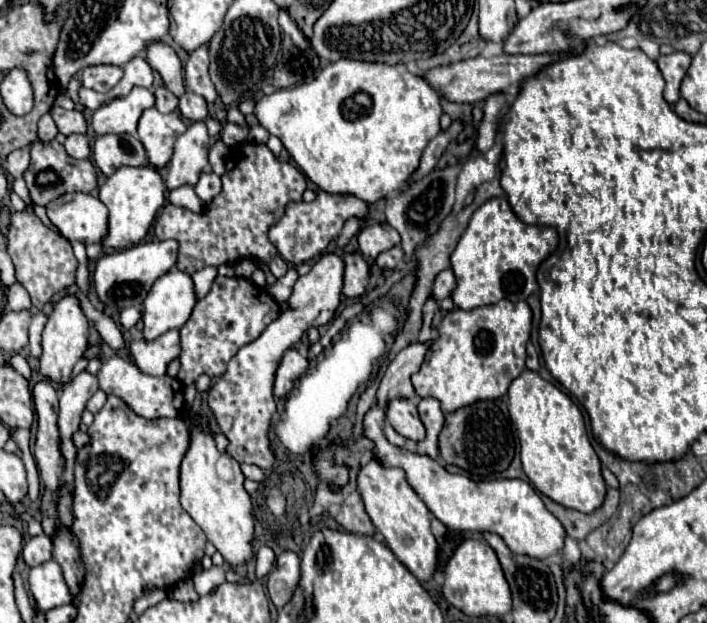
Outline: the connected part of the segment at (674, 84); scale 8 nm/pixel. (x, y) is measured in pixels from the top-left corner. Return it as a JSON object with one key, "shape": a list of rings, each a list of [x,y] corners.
{"shape":[[[673,52],[673,54],[661,56],[657,60],[659,72],[665,78],[665,94],[663,96],[669,106],[675,106],[675,102],[679,100],[679,86],[681,86],[681,80],[683,80],[689,64],[691,64],[691,56],[685,52]]]}

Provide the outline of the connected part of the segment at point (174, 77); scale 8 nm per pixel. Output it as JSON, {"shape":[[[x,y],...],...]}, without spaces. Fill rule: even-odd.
{"shape":[[[153,42],[151,46],[147,46],[147,62],[151,64],[153,70],[157,70],[163,76],[165,86],[177,98],[181,98],[185,94],[181,60],[177,58],[177,54],[175,54],[175,50],[171,46],[161,44],[161,42]]]}

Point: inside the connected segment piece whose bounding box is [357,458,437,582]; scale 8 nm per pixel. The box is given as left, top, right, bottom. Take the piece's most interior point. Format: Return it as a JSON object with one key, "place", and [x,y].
{"place":[398,513]}

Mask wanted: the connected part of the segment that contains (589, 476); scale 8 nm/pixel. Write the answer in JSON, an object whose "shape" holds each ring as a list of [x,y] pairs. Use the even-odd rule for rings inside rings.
{"shape":[[[523,370],[509,386],[509,416],[519,434],[521,462],[529,482],[565,508],[593,512],[603,504],[605,482],[601,462],[587,438],[581,410],[571,398],[533,370]]]}

